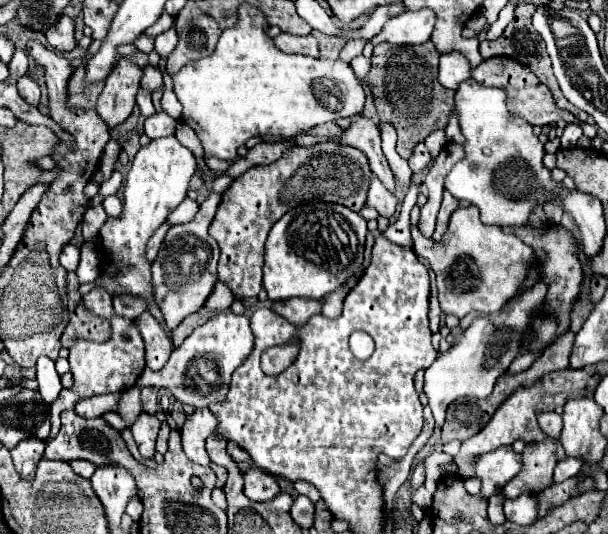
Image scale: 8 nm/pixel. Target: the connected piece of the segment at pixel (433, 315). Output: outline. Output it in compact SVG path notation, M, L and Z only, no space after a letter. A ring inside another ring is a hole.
M418 256L420 262L424 264L424 266L428 269L430 275L430 330L432 332L438 332L438 322L440 322L440 314L442 314L442 310L440 310L440 306L438 306L438 291L436 286L435 274L430 271L429 265L424 261L421 257Z

